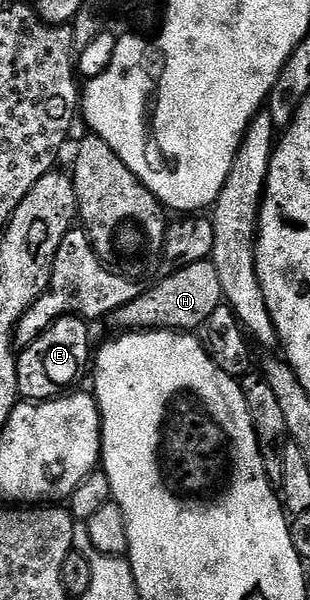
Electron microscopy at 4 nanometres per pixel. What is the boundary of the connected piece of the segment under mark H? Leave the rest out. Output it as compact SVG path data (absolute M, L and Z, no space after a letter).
M211 261L189 264L180 270L171 270L168 278L160 280L156 286L144 289L137 300L129 300L125 308L117 308L109 315L109 322L123 332L141 330L173 330L176 332L195 332L205 319L211 315L213 308L224 305L221 292L221 276Z

